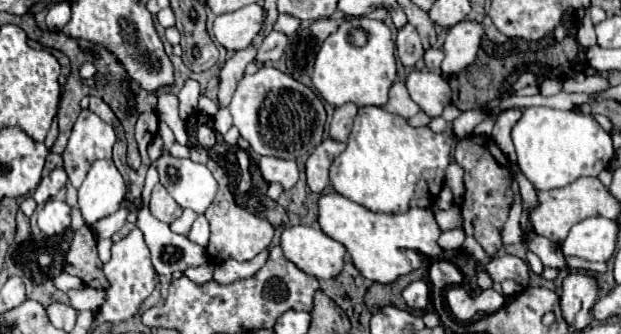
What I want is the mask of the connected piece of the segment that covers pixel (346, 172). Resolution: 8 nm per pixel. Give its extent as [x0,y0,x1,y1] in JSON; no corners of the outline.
[329,106,451,214]

